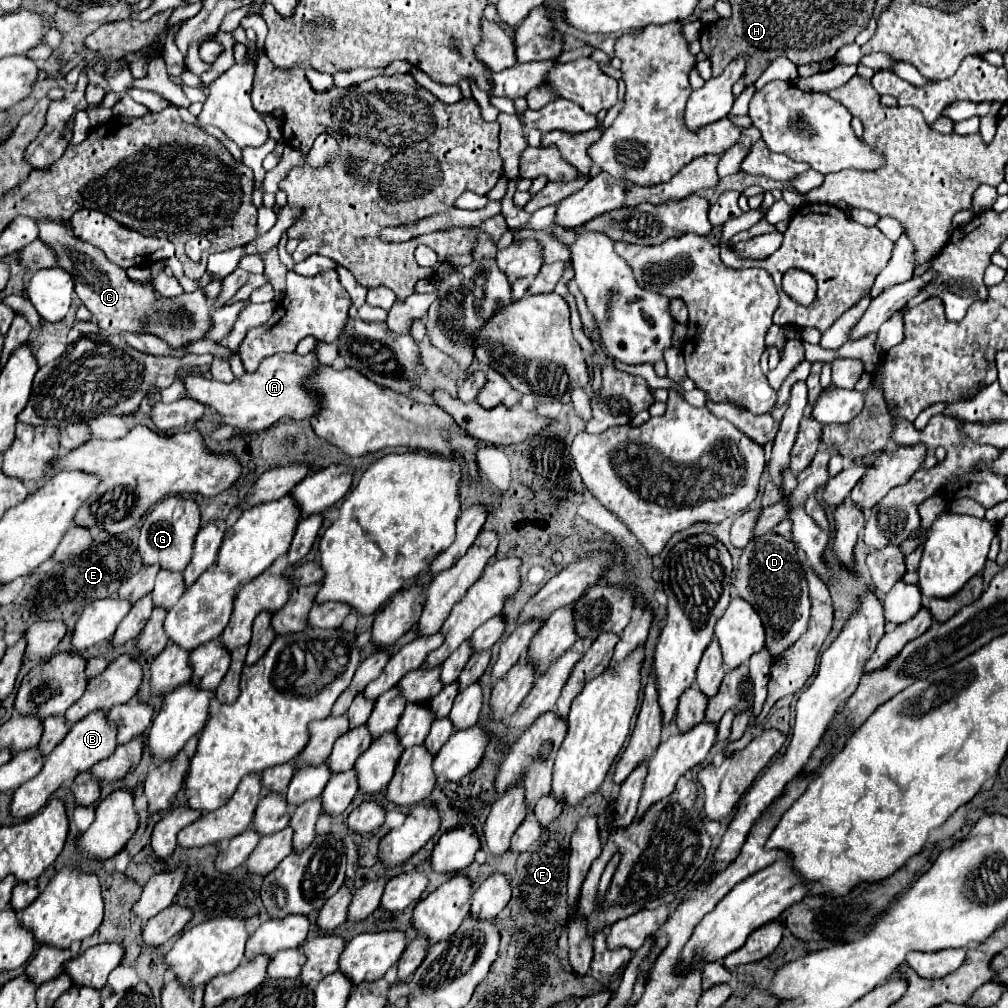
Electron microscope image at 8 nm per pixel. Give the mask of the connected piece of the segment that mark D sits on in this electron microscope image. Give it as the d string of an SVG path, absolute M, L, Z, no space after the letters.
M766 532L764 536L750 540L742 550L734 588L742 600L760 612L766 630L764 646L774 660L780 660L784 648L792 646L802 636L802 632L806 632L810 618L808 582L800 568L794 544L774 532Z

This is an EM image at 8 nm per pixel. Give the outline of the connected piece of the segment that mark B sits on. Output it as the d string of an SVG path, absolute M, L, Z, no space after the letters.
M92 712L88 714L86 718L78 720L72 730L68 732L68 736L50 752L42 772L38 776L34 776L32 780L28 780L26 784L22 784L16 792L14 792L14 798L12 798L12 806L10 806L10 812L12 816L16 818L28 818L28 816L34 816L40 808L46 806L46 802L50 800L50 796L60 788L64 786L68 780L72 782L80 772L84 770L90 770L94 764L98 764L100 760L104 760L106 756L110 756L116 748L116 726L110 724L106 712Z

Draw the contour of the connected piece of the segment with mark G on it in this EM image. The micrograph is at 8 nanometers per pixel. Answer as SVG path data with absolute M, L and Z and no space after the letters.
M168 496L168 500L160 500L156 508L146 516L142 528L140 528L140 556L142 562L154 564L158 562L166 570L182 572L190 558L194 548L194 538L200 528L200 510L192 498L180 498L180 496Z

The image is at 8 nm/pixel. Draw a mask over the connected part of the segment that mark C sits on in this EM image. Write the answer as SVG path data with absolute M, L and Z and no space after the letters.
M38 222L38 240L54 250L56 266L64 268L74 278L74 292L82 300L82 304L94 314L100 328L106 334L120 332L146 332L162 338L172 348L186 346L188 342L200 340L212 326L210 322L210 306L202 290L192 294L182 294L176 298L162 298L154 294L150 288L144 288L140 282L136 284L126 276L122 268L108 262L100 248L90 246L88 242L80 242L72 236L64 222Z

